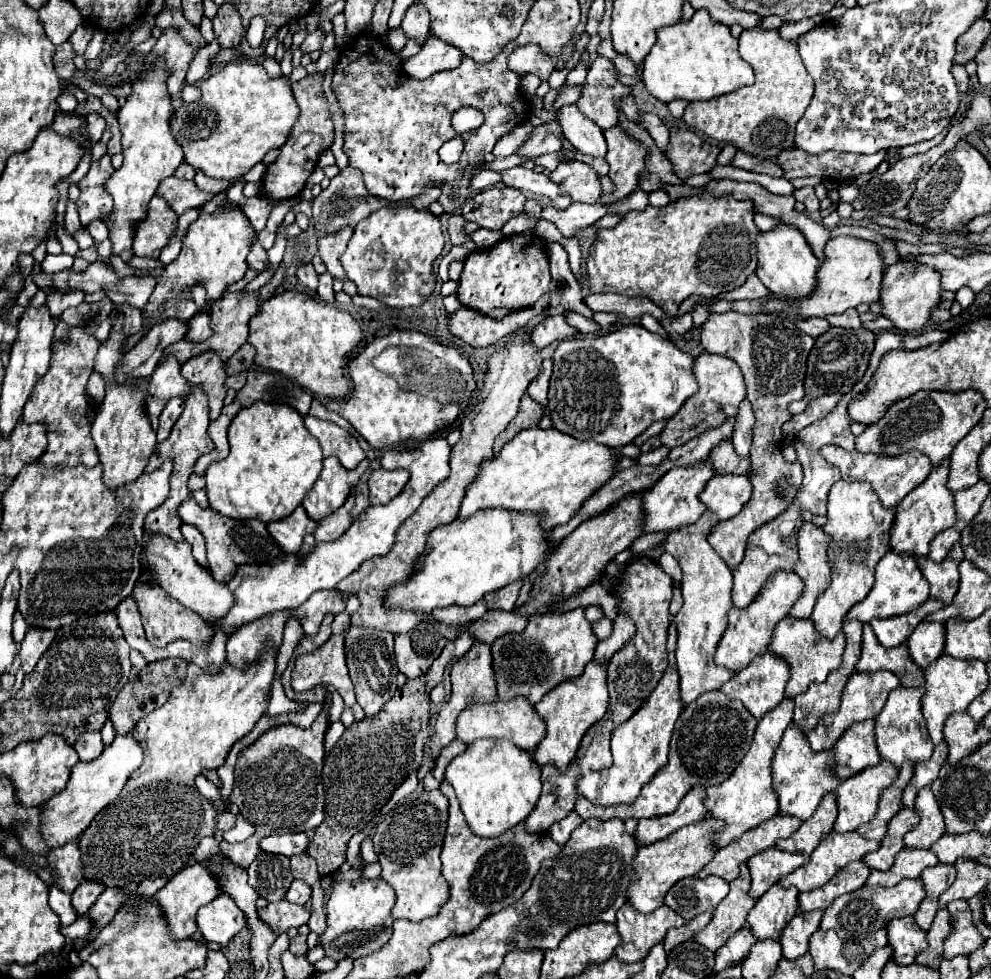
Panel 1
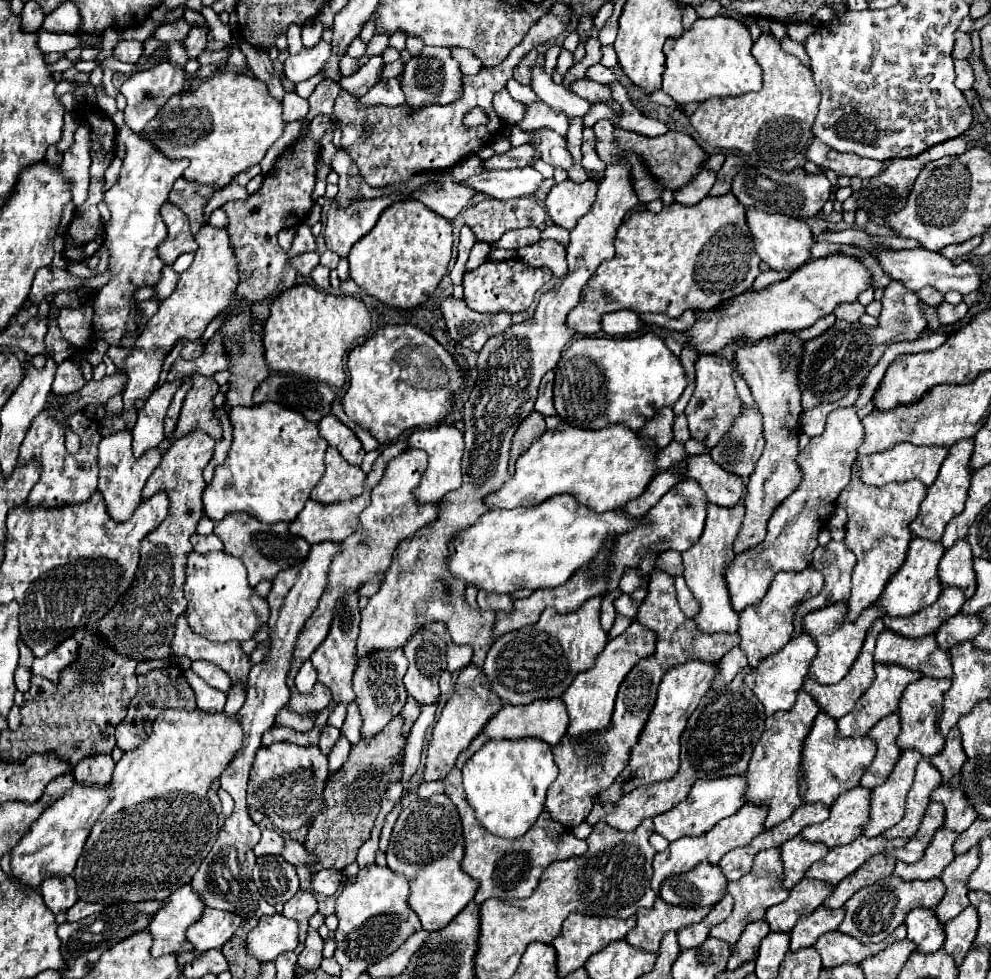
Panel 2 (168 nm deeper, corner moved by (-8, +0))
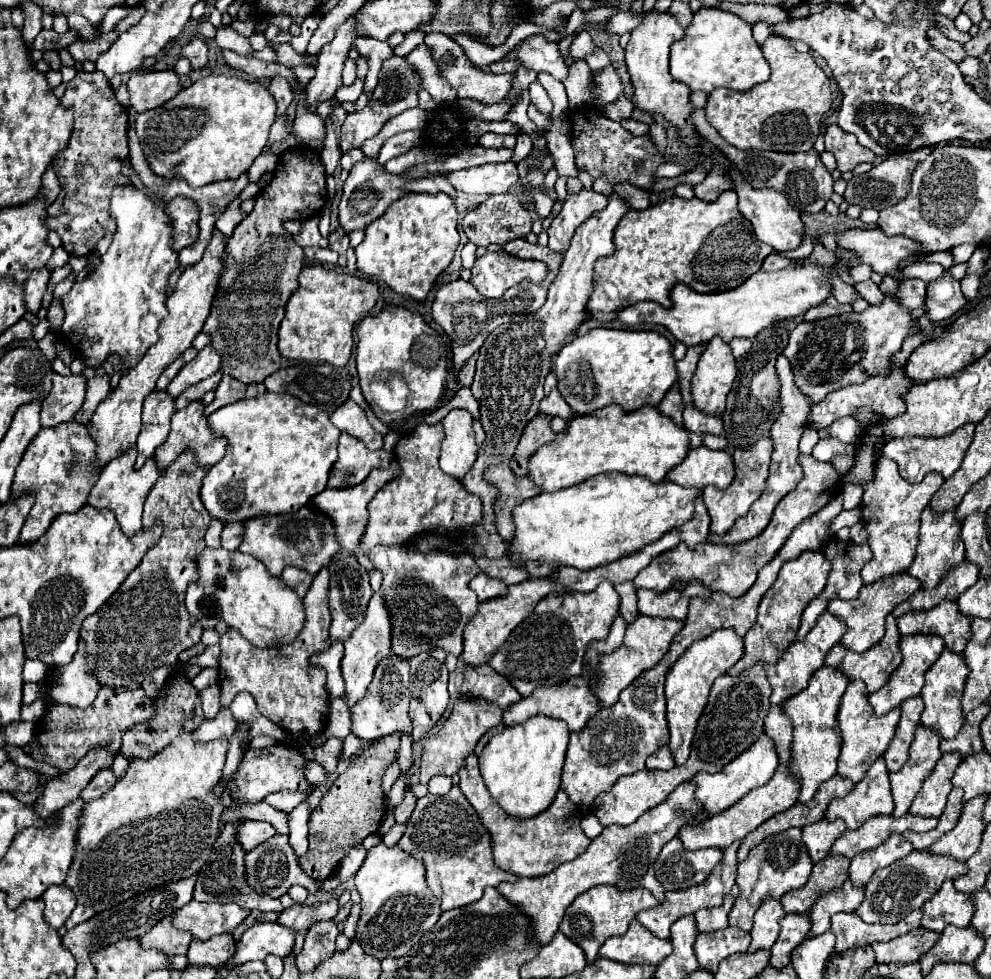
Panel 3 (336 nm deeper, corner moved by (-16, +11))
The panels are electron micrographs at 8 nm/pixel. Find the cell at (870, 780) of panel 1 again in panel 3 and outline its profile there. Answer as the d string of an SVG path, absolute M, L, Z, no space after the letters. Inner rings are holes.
M920 726L916 728L916 736L912 742L912 756L898 772L890 774L890 786L892 786L892 796L894 796L894 812L892 812L894 818L900 818L908 812L914 796L918 794L918 790L922 786L924 776L928 776L928 772L934 768L936 760L942 756L938 744L940 744L940 736L936 736L936 732L928 732L928 728L920 728Z

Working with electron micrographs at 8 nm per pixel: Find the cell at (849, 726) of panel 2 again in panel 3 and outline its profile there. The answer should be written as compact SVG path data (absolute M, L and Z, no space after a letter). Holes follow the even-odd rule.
M918 634L916 636L902 636L900 638L900 654L902 654L900 666L892 672L892 676L884 688L880 688L878 692L868 696L868 702L874 710L874 714L884 716L892 708L900 706L902 700L918 696L924 686L924 672L938 660L942 650L944 650L944 640L940 640L940 636L918 636Z

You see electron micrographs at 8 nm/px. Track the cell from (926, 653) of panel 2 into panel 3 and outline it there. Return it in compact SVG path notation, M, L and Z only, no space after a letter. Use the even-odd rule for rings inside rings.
M940 604L940 608L932 608L932 612L908 612L896 620L900 636L912 634L936 634L944 638L944 646L962 654L968 636L970 636L970 618L960 616L956 612L956 604Z

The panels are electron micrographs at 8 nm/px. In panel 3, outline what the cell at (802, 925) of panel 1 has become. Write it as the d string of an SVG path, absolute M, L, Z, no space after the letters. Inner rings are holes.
M846 882L842 888L832 890L812 906L810 910L810 932L808 936L818 936L830 928L830 918L838 912L854 912L864 900L864 888L854 888Z

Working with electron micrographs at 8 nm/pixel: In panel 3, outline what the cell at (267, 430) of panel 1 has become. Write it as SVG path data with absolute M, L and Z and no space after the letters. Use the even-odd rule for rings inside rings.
M276 392L242 398L210 414L208 424L228 438L226 456L206 472L200 490L212 518L242 522L246 516L296 512L326 488L340 430L322 410L306 410L300 398Z

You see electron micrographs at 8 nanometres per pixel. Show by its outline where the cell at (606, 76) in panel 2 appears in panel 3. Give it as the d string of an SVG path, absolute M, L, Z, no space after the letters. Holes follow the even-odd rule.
M582 30L582 32L576 36L574 44L570 46L570 56L576 58L576 60L584 60L586 56L590 56L590 54L594 54L594 52L596 52L596 46L594 46L594 42L590 40L590 34L588 34L586 30Z

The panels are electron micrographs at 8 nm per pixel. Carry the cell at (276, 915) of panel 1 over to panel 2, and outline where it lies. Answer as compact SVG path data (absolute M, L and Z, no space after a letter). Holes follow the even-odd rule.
M262 915L246 937L246 953L256 961L274 961L298 945L298 925L284 915Z

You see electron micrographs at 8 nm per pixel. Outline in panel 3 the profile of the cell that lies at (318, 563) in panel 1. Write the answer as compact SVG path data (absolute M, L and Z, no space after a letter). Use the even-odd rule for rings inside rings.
M452 410L444 420L444 440L440 448L440 468L462 480L476 460L476 440L472 430L472 414L468 410Z

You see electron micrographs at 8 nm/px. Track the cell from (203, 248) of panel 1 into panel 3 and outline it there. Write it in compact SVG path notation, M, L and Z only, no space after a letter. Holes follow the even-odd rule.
M214 230L212 240L208 242L202 260L198 264L192 264L192 266L184 268L176 288L172 290L172 294L168 294L168 300L166 300L168 316L160 322L160 332L158 332L160 340L154 346L148 348L148 352L140 358L140 364L128 368L128 372L120 378L116 390L106 400L102 400L100 406L96 408L96 412L92 416L92 422L88 424L88 430L92 432L92 438L98 444L100 466L110 462L116 454L120 454L120 450L126 450L136 442L136 436L142 428L140 414L142 414L144 398L156 388L156 380L160 378L160 374L186 348L192 346L192 340L202 330L202 326L208 318L212 300L216 296L220 274L224 270L224 254L226 254L226 236L220 230Z

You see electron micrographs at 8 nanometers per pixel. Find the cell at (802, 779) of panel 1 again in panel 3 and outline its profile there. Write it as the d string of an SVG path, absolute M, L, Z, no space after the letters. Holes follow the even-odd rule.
M850 682L844 696L842 696L842 700L840 700L837 715L837 723L843 739L840 758L838 758L838 772L842 776L848 776L854 784L860 782L862 776L866 774L866 770L870 768L870 764L884 754L890 740L894 738L898 718L900 718L900 708L894 708L894 710L890 710L888 714L884 714L880 718L872 716L872 708L868 708L864 684Z

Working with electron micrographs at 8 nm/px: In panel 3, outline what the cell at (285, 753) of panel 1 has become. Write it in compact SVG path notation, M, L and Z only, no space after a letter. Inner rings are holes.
M274 744L264 750L248 748L240 770L234 776L236 790L230 790L232 798L240 798L244 802L260 802L272 792L310 792L314 786L304 776L304 768L308 764L310 760L306 756L302 756L296 748L288 748L284 744Z

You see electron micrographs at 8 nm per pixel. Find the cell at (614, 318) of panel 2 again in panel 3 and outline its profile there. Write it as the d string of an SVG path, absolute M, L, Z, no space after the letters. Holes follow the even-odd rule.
M806 262L804 266L788 266L778 272L756 272L750 276L740 288L720 292L720 294L700 294L688 286L678 284L672 288L672 308L664 308L652 302L632 304L618 312L618 320L622 324L634 326L640 322L652 322L666 326L676 340L686 346L698 346L702 342L710 342L714 336L720 336L724 342L732 342L734 338L754 338L764 328L774 322L788 322L810 308L820 306L832 294L832 278L840 276L840 270L850 272L850 266L840 268L840 264L822 266Z

